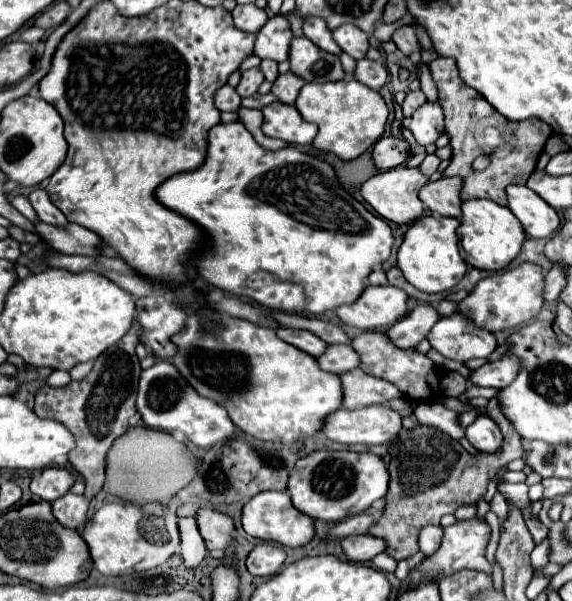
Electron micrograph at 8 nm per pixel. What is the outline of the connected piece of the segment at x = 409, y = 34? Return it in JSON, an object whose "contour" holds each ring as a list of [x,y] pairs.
{"contour":[[[403,26],[397,28],[391,36],[391,40],[395,42],[395,46],[403,52],[403,54],[411,54],[411,52],[419,52],[419,42],[415,36],[415,26]]]}

